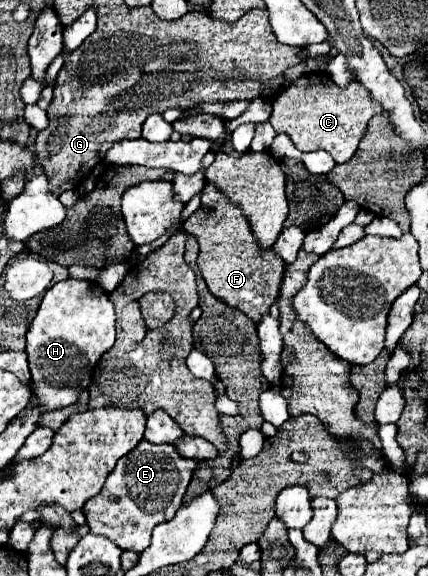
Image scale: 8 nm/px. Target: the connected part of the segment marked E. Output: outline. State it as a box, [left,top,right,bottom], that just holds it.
[83,440,199,554]

